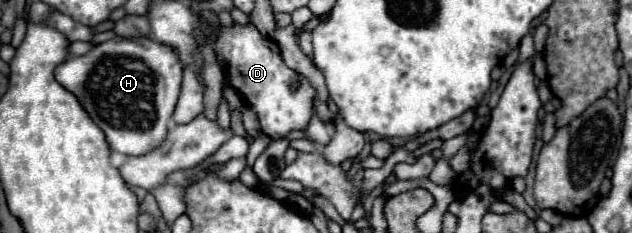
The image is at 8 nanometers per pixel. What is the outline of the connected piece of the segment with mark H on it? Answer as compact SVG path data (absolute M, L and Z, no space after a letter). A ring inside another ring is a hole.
M113 37L89 53L69 57L53 71L59 85L77 97L87 115L105 133L113 151L143 155L165 139L167 123L179 99L183 63L173 47L149 37Z

